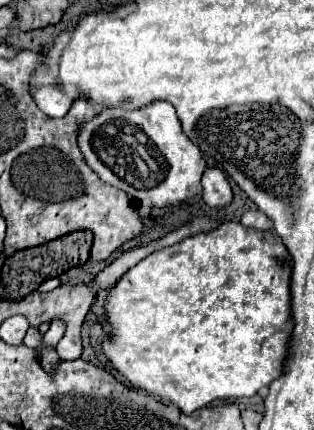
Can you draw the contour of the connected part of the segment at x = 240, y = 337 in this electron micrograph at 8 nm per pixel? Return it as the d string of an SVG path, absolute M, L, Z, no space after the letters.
M224 222L216 230L208 234L196 234L190 236L174 246L168 246L160 252L154 252L140 260L134 268L130 268L118 284L108 292L108 298L104 302L104 314L108 320L108 326L112 328L112 336L108 336L102 342L104 356L112 362L112 366L132 384L136 390L144 390L152 396L158 396L162 400L168 400L176 404L184 414L192 414L194 410L206 406L212 400L218 398L238 398L238 396L254 396L262 386L268 386L272 380L276 380L282 374L284 358L288 354L288 338L292 332L290 322L290 274L292 274L292 258L278 238L274 230L262 232L242 226L240 222Z

